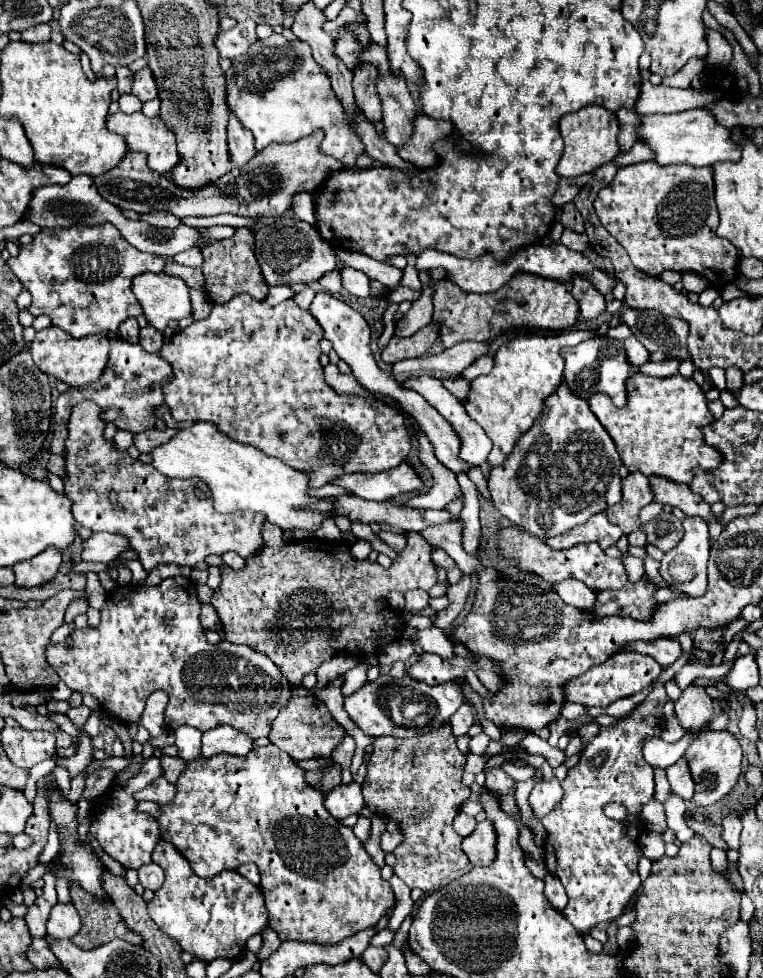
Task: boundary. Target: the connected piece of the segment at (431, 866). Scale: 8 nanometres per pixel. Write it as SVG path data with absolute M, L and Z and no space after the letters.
M450 723L440 729L414 737L374 737L372 755L366 765L366 781L362 783L366 807L398 823L402 843L394 849L394 873L408 885L424 893L444 887L454 875L468 867L468 857L462 853L462 837L454 831L452 821L464 801L470 797L470 787L462 783L466 755L456 747L456 735Z

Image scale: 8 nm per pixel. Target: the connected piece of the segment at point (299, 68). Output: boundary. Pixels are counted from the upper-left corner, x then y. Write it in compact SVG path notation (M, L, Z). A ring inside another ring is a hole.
M282 35L256 41L226 71L226 101L242 125L254 133L256 151L262 151L270 143L298 141L304 135L324 131L320 151L338 159L344 169L354 169L356 157L364 153L364 143L350 125L328 73L314 61L306 41L288 41Z

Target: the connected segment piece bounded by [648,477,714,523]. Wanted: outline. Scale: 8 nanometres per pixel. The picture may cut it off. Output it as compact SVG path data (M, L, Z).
M648 477L648 479L650 479L650 487L652 487L656 503L678 507L686 515L698 515L708 523L714 521L714 517L710 513L710 505L706 505L702 501L702 497L692 493L688 485L674 483L674 481L666 479L666 477Z

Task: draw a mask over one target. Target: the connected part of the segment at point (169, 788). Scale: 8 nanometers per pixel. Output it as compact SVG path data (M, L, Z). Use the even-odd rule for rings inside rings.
M162 777L162 781L154 781L154 785L148 785L146 789L136 793L138 801L144 799L144 801L154 801L158 805L170 803L174 799L174 795L176 795L176 787L172 783L168 783L164 777Z

